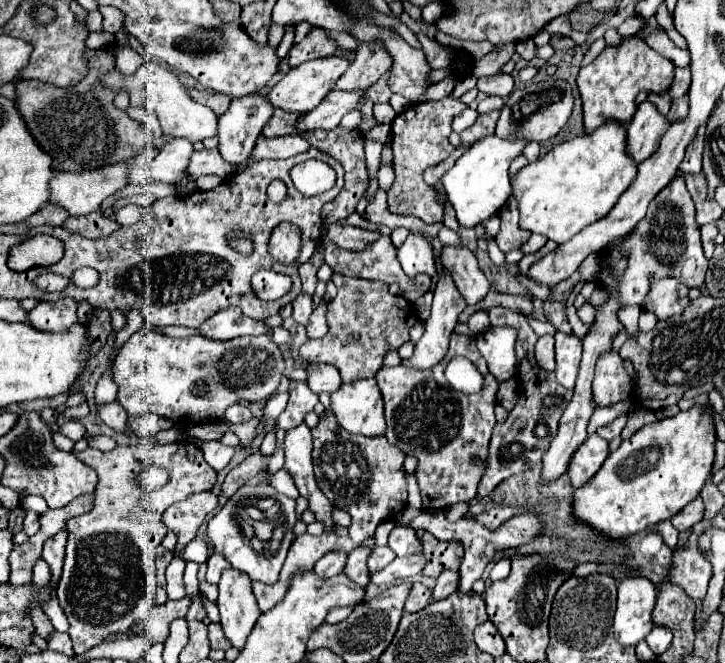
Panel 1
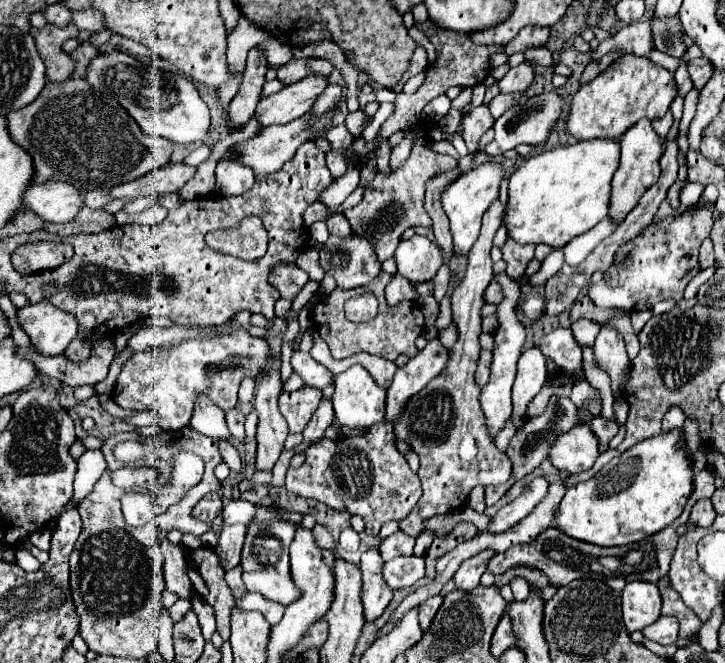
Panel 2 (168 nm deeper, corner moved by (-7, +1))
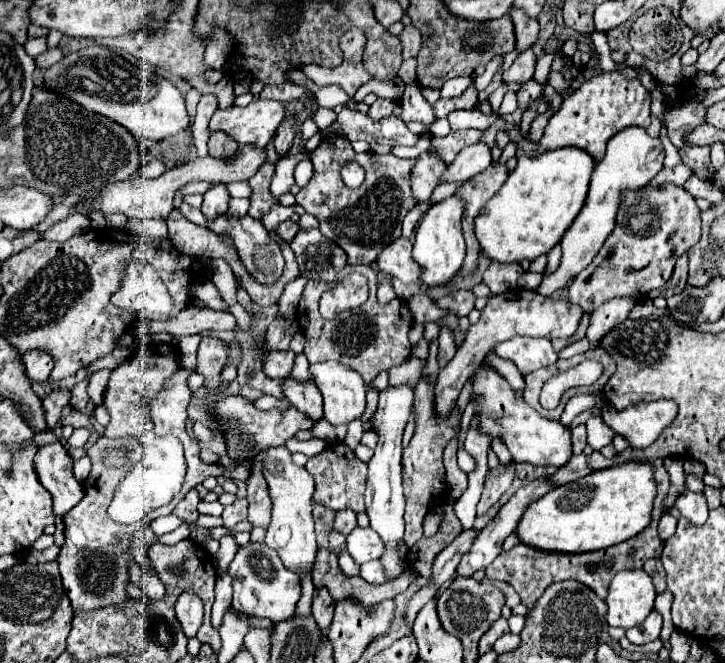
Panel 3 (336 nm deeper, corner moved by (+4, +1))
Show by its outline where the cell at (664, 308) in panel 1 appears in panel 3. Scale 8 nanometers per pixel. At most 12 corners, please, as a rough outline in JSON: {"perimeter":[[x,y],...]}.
{"perimeter":[[677,185],[629,191],[605,245],[569,285],[591,313],[645,301],[701,237]]}

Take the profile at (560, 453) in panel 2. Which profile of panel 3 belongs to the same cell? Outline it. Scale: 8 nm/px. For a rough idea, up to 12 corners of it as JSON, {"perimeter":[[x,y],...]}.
{"perimeter":[[493,369],[473,375],[479,431],[517,463],[559,469],[571,435]]}

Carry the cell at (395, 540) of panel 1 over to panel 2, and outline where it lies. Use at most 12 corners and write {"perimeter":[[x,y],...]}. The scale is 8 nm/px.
{"perimeter":[[402,531],[380,543],[384,561],[412,555],[414,537]]}

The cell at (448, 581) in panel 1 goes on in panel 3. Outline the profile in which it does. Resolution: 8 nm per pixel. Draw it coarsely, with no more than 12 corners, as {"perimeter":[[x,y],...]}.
{"perimeter":[[547,477],[523,485],[463,555],[471,577],[501,553],[527,505],[555,489]]}

